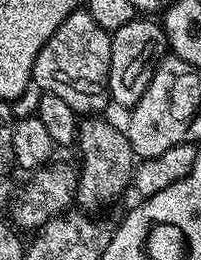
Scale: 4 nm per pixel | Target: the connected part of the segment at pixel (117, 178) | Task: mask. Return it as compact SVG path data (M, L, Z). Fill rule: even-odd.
M86 117L79 122L77 150L82 150L82 168L76 171L76 199L83 208L102 207L110 203L122 190L131 186L136 156L130 136L121 126L113 127L106 117Z

